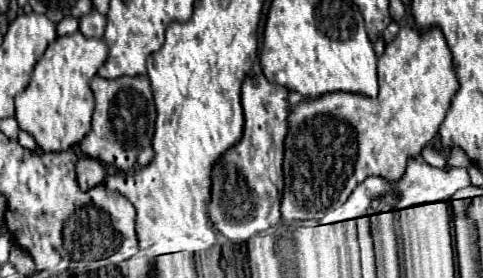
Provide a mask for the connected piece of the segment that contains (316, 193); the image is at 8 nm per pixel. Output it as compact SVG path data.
M402 27L378 59L378 81L380 93L376 99L326 93L290 107L282 163L282 221L322 219L330 209L340 207L354 187L370 175L388 181L400 179L406 161L418 157L426 143L436 137L458 91L452 55L438 29L420 35L416 27Z

